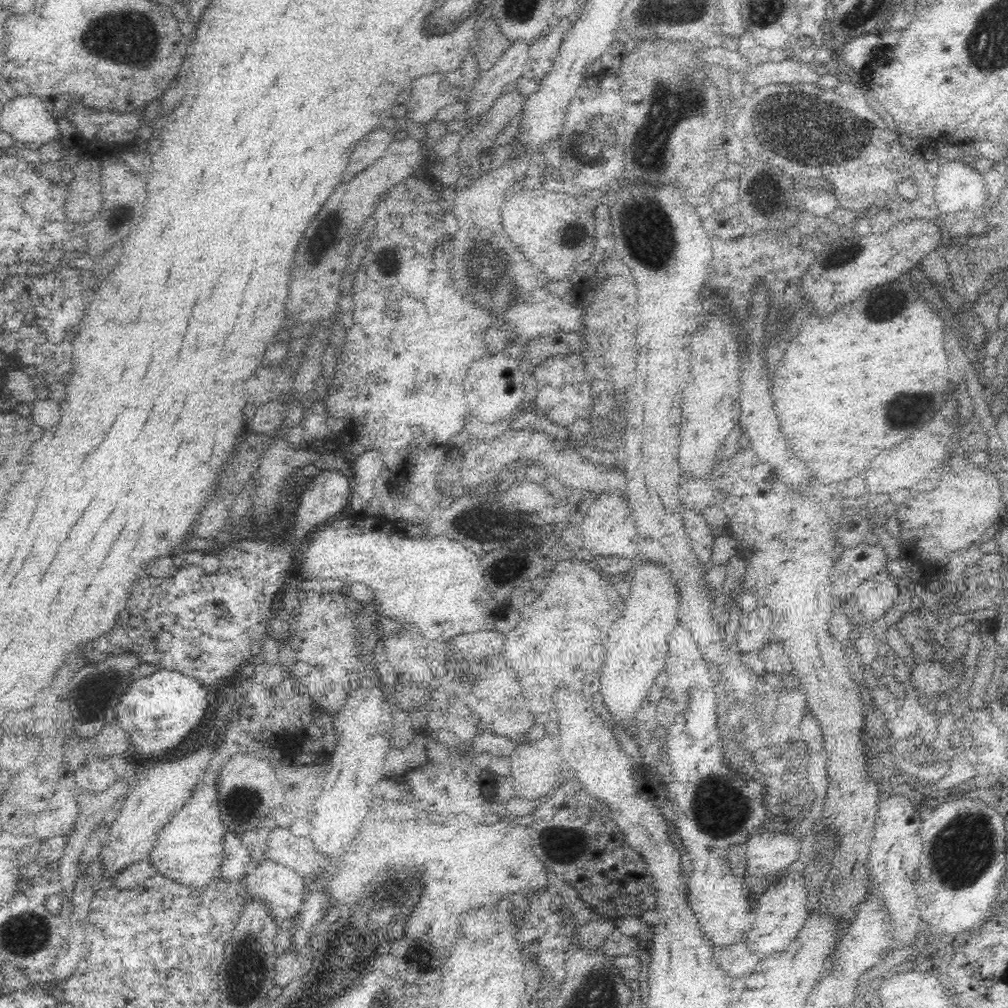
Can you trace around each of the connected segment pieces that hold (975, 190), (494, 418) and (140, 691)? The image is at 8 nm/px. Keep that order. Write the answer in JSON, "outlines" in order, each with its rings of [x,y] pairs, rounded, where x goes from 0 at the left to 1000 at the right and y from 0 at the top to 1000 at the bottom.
{"outlines":[[[[954,159],[937,160],[929,175],[929,197],[931,210],[948,208],[972,208],[980,198],[978,181],[974,173],[966,171]]],[[[500,348],[472,357],[459,378],[465,411],[482,421],[505,416],[512,410],[512,403],[520,395],[521,374],[520,368],[516,366],[516,356],[507,355]]],[[[165,664],[132,674],[119,691],[114,717],[129,729],[134,754],[161,752],[179,744],[179,740],[188,734],[206,712],[210,685],[192,672]]]]}

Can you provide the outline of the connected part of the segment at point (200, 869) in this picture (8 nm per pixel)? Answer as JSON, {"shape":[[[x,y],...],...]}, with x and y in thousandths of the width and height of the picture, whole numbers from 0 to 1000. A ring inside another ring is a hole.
{"shape":[[[214,770],[205,771],[191,786],[177,808],[157,826],[154,841],[147,853],[157,869],[182,878],[198,881],[216,872],[222,852],[224,819],[218,815]]]}

